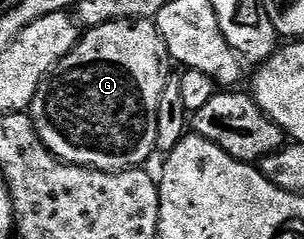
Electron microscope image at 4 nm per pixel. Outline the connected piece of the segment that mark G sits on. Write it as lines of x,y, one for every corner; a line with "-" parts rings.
118,20
117,22
102,24
96,28
88,28
80,35
79,43
75,45
75,49
59,63
53,75
44,80
43,85
37,90
29,109
31,121
35,124
35,129
43,145
65,164
76,164
79,168
96,168
99,172
125,172
128,168
146,165
146,160
150,156
156,155
157,106
161,106
161,94
165,94
167,89
169,83
167,71
170,68
173,68
173,61
167,52
161,34
151,20

